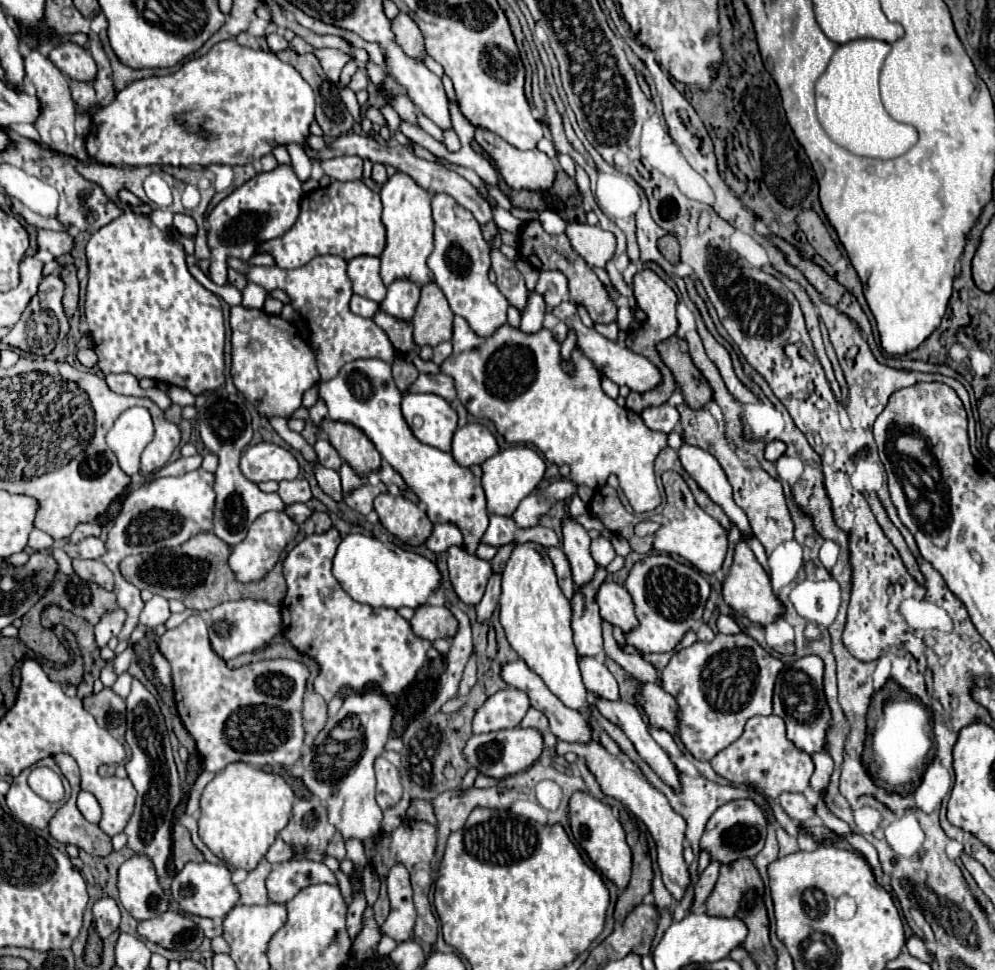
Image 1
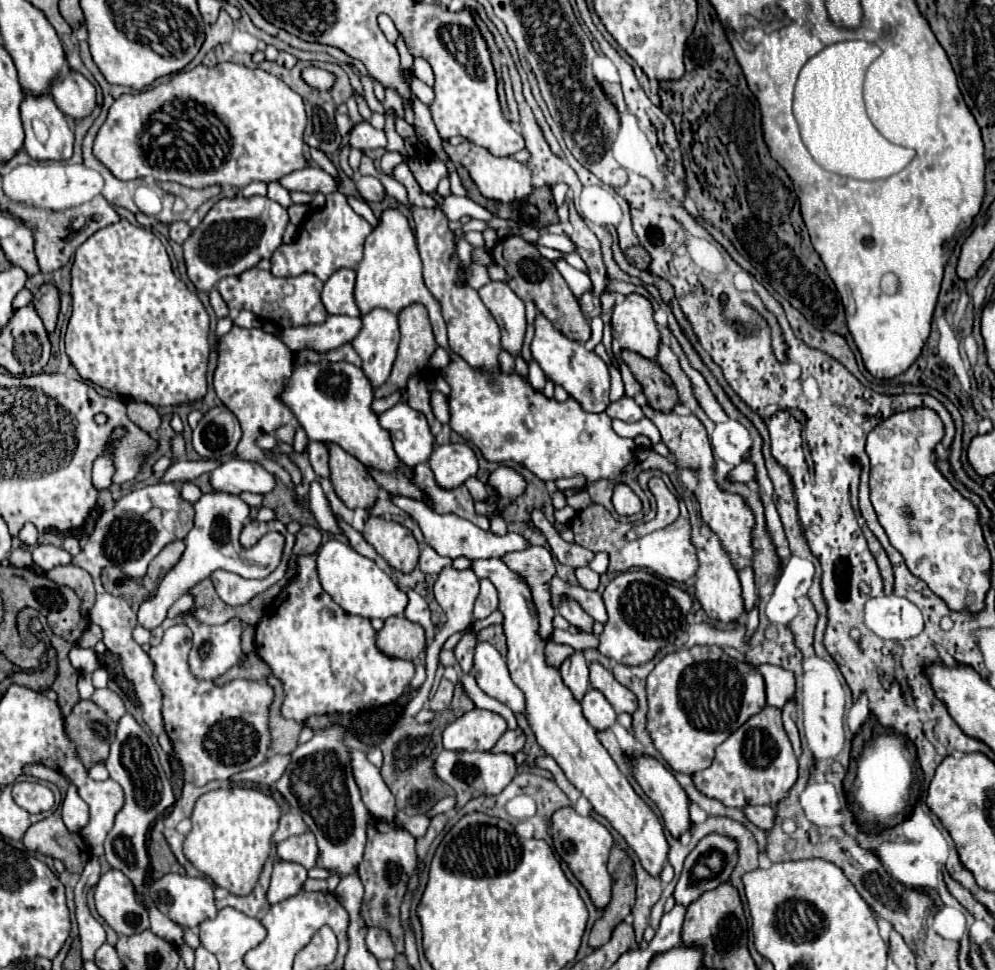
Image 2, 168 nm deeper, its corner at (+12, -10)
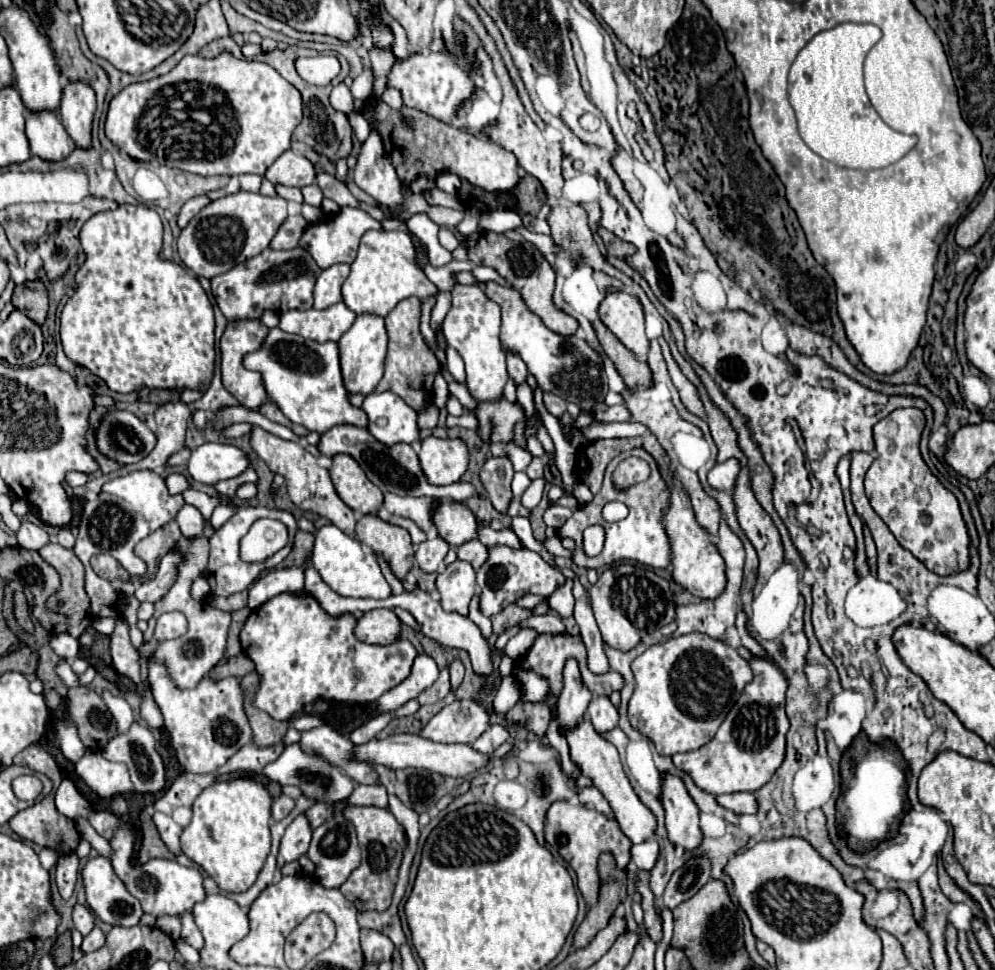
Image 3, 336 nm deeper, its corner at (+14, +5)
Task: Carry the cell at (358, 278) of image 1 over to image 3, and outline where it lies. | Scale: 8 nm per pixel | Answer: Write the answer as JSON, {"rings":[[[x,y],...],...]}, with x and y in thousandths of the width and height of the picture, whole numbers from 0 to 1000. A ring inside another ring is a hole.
{"rings":[[[335,273],[331,277],[325,277],[319,286],[315,306],[317,306],[317,319],[329,319],[343,310],[343,294],[351,284],[351,273]]]}

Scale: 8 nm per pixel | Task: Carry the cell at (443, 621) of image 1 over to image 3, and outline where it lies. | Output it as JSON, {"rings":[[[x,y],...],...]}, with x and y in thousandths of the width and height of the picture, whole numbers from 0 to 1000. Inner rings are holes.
{"rings":[[[375,628],[357,642],[357,657],[367,663],[391,665],[401,657],[403,640],[393,628]]]}

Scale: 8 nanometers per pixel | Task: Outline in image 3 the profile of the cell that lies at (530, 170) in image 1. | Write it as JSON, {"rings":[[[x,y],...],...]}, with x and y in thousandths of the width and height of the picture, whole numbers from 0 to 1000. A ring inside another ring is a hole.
{"rings":[[[381,104],[381,106],[377,106],[375,112],[377,112],[377,125],[373,131],[381,137],[381,141],[385,145],[387,160],[395,168],[403,189],[413,191],[413,187],[417,187],[421,180],[427,180],[437,187],[439,178],[449,174],[449,176],[457,178],[461,185],[469,185],[473,191],[477,191],[485,197],[512,197],[520,191],[520,187],[522,187],[520,164],[516,158],[508,156],[504,149],[483,145],[481,141],[477,141],[473,137],[455,133],[453,129],[439,125],[437,121],[423,116],[419,112],[411,112],[407,108],[403,110],[401,116],[415,121],[415,125],[417,125],[415,133],[407,131],[401,116],[397,112],[393,112],[389,106]]]}

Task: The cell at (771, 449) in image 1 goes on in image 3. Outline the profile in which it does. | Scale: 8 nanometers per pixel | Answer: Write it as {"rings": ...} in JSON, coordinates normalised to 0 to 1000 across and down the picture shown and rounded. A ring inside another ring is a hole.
{"rings":[[[733,473],[729,477],[719,479],[713,490],[711,490],[711,498],[721,504],[721,506],[735,506],[739,500],[739,492],[743,488],[743,477],[741,473]]]}

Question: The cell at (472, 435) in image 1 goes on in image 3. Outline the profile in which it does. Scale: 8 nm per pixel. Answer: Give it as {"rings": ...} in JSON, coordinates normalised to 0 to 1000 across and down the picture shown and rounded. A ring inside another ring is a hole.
{"rings":[[[429,451],[423,455],[421,475],[433,500],[453,500],[469,486],[471,467],[463,453]]]}

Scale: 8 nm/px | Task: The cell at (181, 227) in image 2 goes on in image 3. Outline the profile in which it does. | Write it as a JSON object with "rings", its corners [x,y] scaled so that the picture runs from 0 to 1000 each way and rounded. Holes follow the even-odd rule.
{"rings":[[[200,201],[200,203],[194,203],[194,205],[190,205],[184,213],[182,213],[182,220],[180,220],[180,234],[184,236],[184,234],[188,234],[188,230],[204,215],[204,213],[208,213],[212,209],[212,205],[208,203],[208,201]]]}

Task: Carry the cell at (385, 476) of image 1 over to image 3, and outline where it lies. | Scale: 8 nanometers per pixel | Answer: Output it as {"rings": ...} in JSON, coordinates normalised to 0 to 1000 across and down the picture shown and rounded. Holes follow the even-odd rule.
{"rings":[[[443,516],[441,523],[435,527],[435,539],[441,545],[441,552],[453,564],[461,564],[463,560],[479,554],[479,535],[463,519]]]}

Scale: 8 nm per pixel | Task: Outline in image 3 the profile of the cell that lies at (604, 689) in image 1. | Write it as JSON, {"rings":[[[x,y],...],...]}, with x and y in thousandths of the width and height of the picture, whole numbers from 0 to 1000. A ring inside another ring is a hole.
{"rings":[[[598,719],[592,725],[590,737],[594,739],[594,745],[602,758],[616,754],[620,749],[620,743],[622,743],[622,735],[616,729],[616,725],[612,723],[612,719]]]}

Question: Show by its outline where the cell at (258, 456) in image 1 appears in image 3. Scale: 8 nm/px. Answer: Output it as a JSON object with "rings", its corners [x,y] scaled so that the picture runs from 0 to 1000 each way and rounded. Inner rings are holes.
{"rings":[[[204,457],[192,465],[192,471],[188,475],[192,494],[208,500],[238,492],[248,481],[248,469],[242,463],[224,457]]]}

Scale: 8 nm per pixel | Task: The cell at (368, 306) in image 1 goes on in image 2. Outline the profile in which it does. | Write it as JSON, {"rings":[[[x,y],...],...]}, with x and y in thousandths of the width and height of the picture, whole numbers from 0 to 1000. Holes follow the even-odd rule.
{"rings":[[[331,326],[323,336],[303,336],[303,338],[290,338],[282,340],[282,351],[294,361],[303,359],[315,359],[321,363],[341,359],[347,353],[353,353],[363,340],[363,328],[353,326]]]}

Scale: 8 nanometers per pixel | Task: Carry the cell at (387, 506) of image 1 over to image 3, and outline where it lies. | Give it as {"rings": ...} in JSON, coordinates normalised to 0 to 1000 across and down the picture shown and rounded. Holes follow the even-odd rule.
{"rings":[[[365,531],[359,537],[357,549],[363,560],[373,564],[375,570],[383,572],[389,578],[401,599],[409,595],[417,578],[417,568],[413,562],[413,554],[407,545],[391,541],[379,531]]]}

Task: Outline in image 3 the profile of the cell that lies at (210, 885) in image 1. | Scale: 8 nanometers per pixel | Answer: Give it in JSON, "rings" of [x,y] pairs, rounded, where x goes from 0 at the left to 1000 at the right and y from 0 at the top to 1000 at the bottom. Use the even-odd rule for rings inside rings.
{"rings":[[[120,851],[114,857],[114,863],[110,865],[110,871],[114,875],[110,888],[112,888],[118,904],[124,908],[128,919],[142,929],[142,935],[144,935],[146,941],[152,941],[154,945],[182,943],[186,939],[192,939],[196,931],[206,927],[204,904],[194,894],[184,894],[178,888],[170,888],[170,886],[150,886],[144,892],[133,890],[135,862],[130,854]]]}

